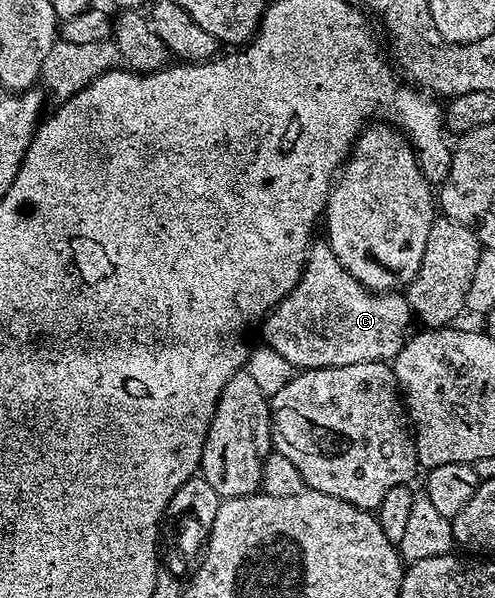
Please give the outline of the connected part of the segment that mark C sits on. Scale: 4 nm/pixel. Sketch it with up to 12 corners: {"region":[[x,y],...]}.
{"region":[[326,240],[261,322],[299,371],[391,363],[413,314]]}

